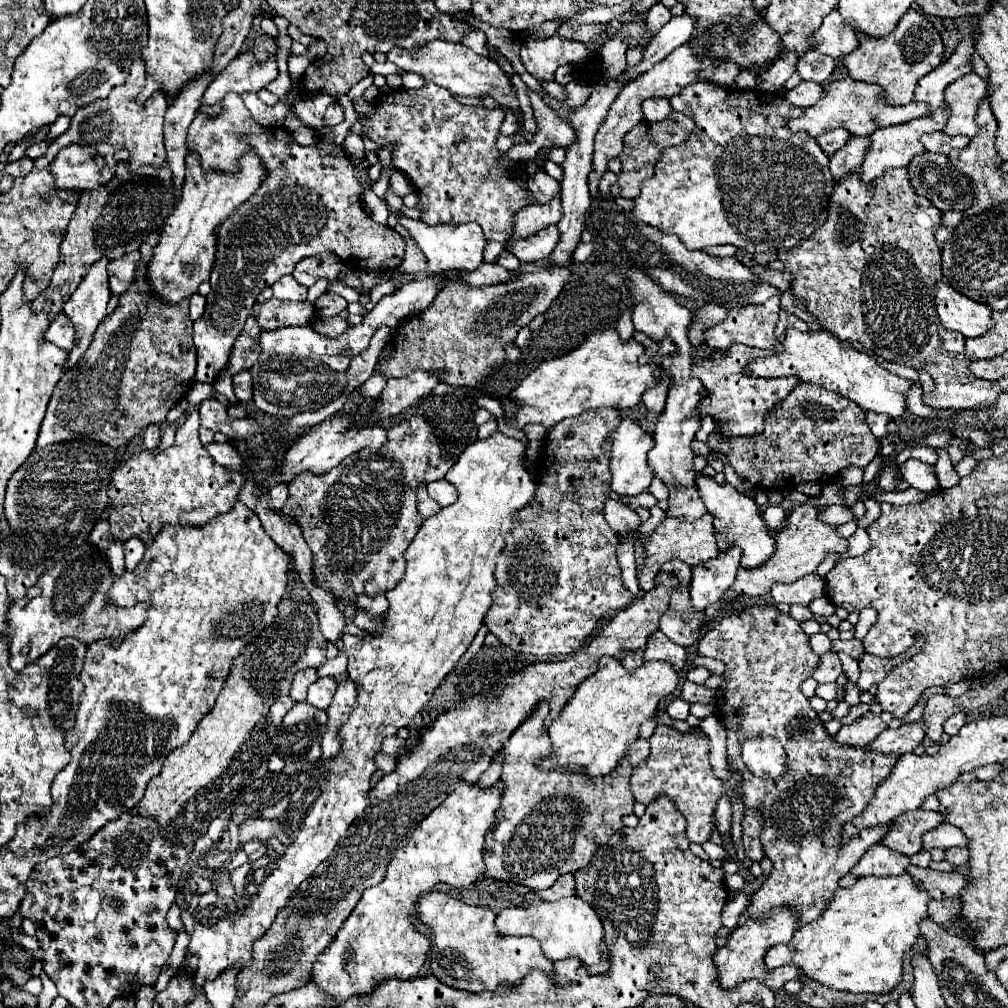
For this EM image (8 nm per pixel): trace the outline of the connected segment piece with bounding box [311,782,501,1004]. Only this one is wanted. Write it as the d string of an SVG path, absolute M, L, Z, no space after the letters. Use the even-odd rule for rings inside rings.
M499 782L493 788L481 790L477 784L467 786L459 784L445 802L441 802L411 834L407 846L403 850L395 852L395 858L389 862L387 876L383 882L377 886L371 886L363 892L363 898L359 906L351 912L351 916L345 920L343 928L339 930L335 942L319 954L311 980L323 988L323 992L335 1002L345 1002L349 996L359 996L359 998L369 998L373 994L373 988L387 980L387 978L415 978L419 970L425 964L427 950L429 950L429 940L425 934L417 932L415 918L411 918L411 908L423 896L425 892L433 890L437 884L465 884L473 886L481 876L483 876L483 834L491 828L495 822L495 810L499 808Z

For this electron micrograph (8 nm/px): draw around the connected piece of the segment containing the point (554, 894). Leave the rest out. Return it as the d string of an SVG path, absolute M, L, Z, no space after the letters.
M563 874L559 880L555 880L555 884L551 888L541 890L537 894L539 894L539 898L549 900L549 902L573 896L575 894L575 878L573 878L573 874Z

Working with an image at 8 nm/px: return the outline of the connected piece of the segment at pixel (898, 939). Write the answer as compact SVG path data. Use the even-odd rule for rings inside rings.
M907 874L859 878L851 888L835 890L823 914L799 928L791 942L771 946L763 962L769 970L793 964L803 976L831 990L891 992L901 980L903 954L915 946L919 922L927 918L929 900Z

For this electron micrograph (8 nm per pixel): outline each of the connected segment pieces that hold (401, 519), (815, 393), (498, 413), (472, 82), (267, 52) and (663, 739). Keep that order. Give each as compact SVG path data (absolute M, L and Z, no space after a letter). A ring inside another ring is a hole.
M411 416L387 432L387 440L379 450L363 448L323 478L313 478L315 474L295 478L289 486L289 500L281 508L281 514L301 528L303 538L313 552L315 584L327 588L331 596L339 598L343 604L353 602L349 596L365 594L373 598L379 592L391 590L403 578L403 552L423 524L423 518L415 508L417 486L427 484L429 480L445 478L451 466L453 460L449 458L449 452L445 452L445 442L439 442L423 416Z
M797 384L785 400L781 400L771 414L767 414L763 432L755 436L741 436L741 438L719 438L717 434L709 436L709 446L719 450L733 466L733 470L751 486L757 488L795 488L801 482L817 482L827 484L835 478L835 474L847 466L857 466L865 470L865 466L877 456L879 440L873 436L865 422L865 412L851 400L819 388L815 384Z
M479 397L475 398L475 400L479 407L485 408L497 419L504 416L504 411L499 400L493 400L487 397Z
M435 40L435 42L427 42L425 46L419 46L415 50L395 48L395 50L387 52L387 60L393 62L399 70L417 72L427 82L435 82L435 84L447 88L453 94L471 96L471 98L489 94L491 98L497 100L497 104L503 104L503 106L507 106L511 110L517 110L517 106L519 106L519 100L511 92L511 80L501 70L501 66L497 62L489 60L489 58L483 58L483 56L475 54L471 48L467 48L463 44Z
M259 34L259 36L253 38L253 48L255 48L257 60L265 60L265 58L269 58L269 56L273 56L277 52L275 40L265 36L265 34Z
M659 724L649 742L651 754L645 762L637 764L631 774L631 788L635 800L641 804L649 804L657 798L657 794L669 794L675 800L677 810L687 818L687 838L697 844L707 842L711 834L715 804L721 794L731 796L737 782L733 778L721 782L713 776L709 764L709 738L699 728L695 728L693 732L685 732L679 738L679 730Z

